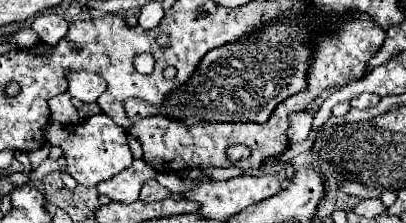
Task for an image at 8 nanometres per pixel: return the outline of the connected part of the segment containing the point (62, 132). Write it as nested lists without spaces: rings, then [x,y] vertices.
[[[102,112],[86,118],[84,122],[76,124],[76,126],[66,126],[66,128],[62,128],[58,122],[52,120],[50,126],[46,128],[46,140],[52,146],[60,146],[64,150],[66,160],[68,160],[66,172],[78,184],[88,186],[88,188],[94,188],[100,180],[108,180],[132,164],[128,136],[126,136],[124,128],[120,128],[116,122],[112,122]]]

